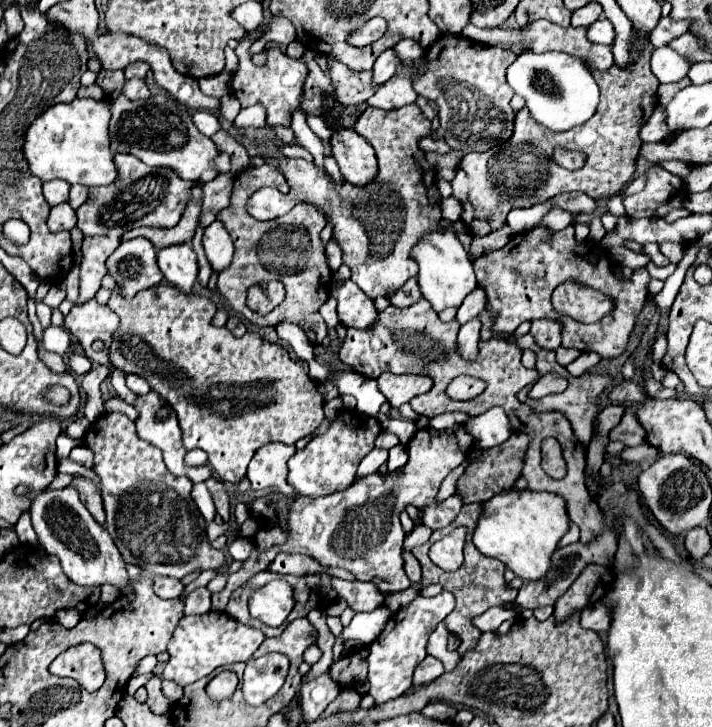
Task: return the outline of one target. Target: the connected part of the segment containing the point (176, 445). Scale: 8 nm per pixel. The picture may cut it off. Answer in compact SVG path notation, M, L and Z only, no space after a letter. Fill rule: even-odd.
M114 370L114 374L112 374L112 386L114 386L114 390L118 392L118 396L122 398L122 400L126 400L128 404L132 404L134 408L138 408L138 412L140 412L140 418L136 420L136 426L138 426L138 436L142 438L142 440L148 440L150 444L154 444L154 446L158 446L160 450L162 450L162 454L164 454L164 464L166 464L166 468L172 472L172 474L176 474L176 476L190 476L192 478L192 474L194 474L194 468L190 468L190 466L186 466L184 464L184 456L186 456L186 448L184 448L184 444L182 444L182 432L180 432L180 426L178 426L178 418L176 418L176 412L172 410L172 406L168 408L168 402L164 400L164 398L160 398L154 390L150 390L148 394L134 394L132 390L128 390L128 386L124 384L124 374L120 372L120 370Z

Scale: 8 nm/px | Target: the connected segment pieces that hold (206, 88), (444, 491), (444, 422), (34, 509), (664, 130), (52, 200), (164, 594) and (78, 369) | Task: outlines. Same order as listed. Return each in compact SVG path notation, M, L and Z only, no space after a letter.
M220 72L220 74L214 74L214 76L206 76L206 78L200 78L200 90L206 94L206 96L214 96L214 98L222 98L224 94L228 94L228 80L226 80L226 74Z
M466 462L464 464L460 464L458 468L454 468L448 476L446 476L446 480L442 482L442 486L440 486L440 492L438 492L438 502L444 502L448 496L452 496L454 494L454 490L456 490L456 480L462 476L462 472L464 472L464 468L466 468Z
M460 411L444 412L434 416L434 418L430 420L428 426L431 428L433 427L435 430L442 431L452 428L454 424L464 424L469 420L469 418L470 416L468 416L468 414Z
M66 486L60 490L42 490L32 498L30 518L34 532L38 534L38 542L46 548L48 554L58 556L64 568L64 574L78 586L102 586L116 584L124 588L128 582L128 574L124 568L124 560L108 536L106 528L96 524L92 514L78 498L78 490L74 486Z
M658 106L656 112L654 112L654 116L650 118L650 122L640 130L639 136L643 142L654 143L662 141L666 134L668 134L668 126L664 122L662 106Z
M50 180L44 182L44 198L50 206L62 204L68 200L68 192L70 192L70 184L64 180Z
M156 576L154 580L156 580L154 588L156 588L156 594L158 594L160 598L180 598L182 592L184 592L184 588L186 588L178 578Z
M72 352L69 354L68 366L74 374L86 374L90 370L90 360L84 355Z

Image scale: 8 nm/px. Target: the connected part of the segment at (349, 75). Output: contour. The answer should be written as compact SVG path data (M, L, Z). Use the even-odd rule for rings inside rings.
M326 54L328 70L326 74L332 78L336 100L344 106L356 106L360 102L366 102L376 88L372 88L372 74L370 72L352 72L350 68L344 68L342 62L338 62L332 54Z

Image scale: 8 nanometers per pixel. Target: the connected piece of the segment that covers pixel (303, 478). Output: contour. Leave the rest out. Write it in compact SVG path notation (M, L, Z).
M342 410L332 422L324 418L324 422L314 430L314 436L308 446L290 458L288 484L303 496L326 496L334 490L348 488L350 480L354 480L356 476L360 460L374 448L374 440L380 430L382 426L374 416L362 414L358 410Z

